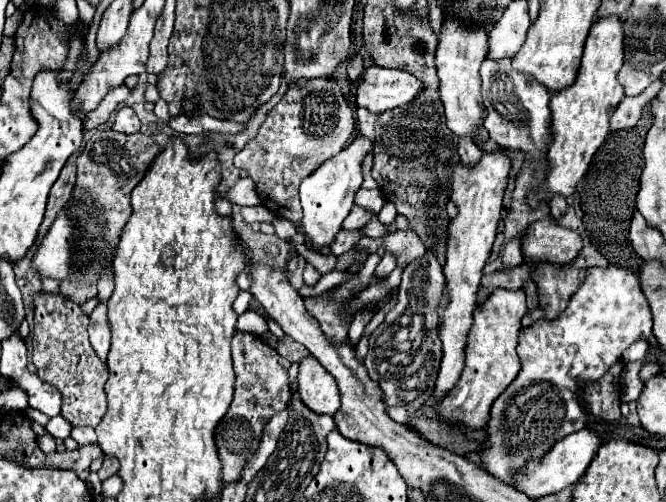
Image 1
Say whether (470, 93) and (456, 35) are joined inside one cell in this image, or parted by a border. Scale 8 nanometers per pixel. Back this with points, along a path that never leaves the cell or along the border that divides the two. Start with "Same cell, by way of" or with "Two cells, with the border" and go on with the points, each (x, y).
Same cell, by way of (454, 73)

